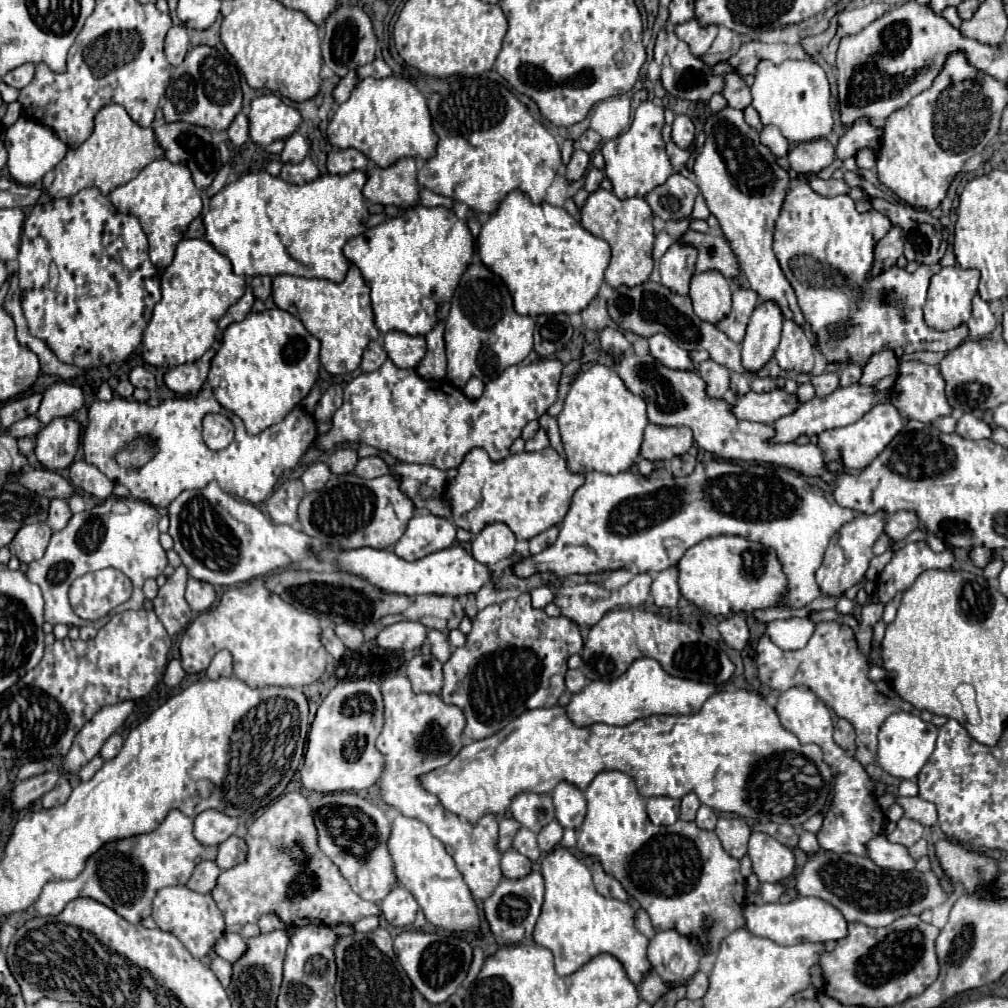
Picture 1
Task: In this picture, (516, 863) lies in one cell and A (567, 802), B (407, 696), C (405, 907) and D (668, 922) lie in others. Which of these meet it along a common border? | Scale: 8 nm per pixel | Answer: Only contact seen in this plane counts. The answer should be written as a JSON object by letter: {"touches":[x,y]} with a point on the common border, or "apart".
{"A":"apart","B":{"touches":[500,866]},"C":"apart","D":"apart"}

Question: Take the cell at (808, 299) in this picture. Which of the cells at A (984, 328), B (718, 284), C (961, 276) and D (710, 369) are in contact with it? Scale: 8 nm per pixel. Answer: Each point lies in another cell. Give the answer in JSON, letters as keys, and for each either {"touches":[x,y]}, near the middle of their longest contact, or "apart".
{"A":{"touches":[968,330]},"B":"apart","C":{"touches":[923,307]},"D":"apart"}

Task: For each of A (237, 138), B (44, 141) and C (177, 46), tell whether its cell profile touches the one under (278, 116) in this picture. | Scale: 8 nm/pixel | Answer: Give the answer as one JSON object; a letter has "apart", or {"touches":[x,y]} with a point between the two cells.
{"A":{"touches":[248,126]},"B":"apart","C":"apart"}

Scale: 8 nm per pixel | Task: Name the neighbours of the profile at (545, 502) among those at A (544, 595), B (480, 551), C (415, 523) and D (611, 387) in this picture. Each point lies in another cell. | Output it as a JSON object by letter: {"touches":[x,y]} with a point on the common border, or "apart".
{"A":"apart","B":{"touches":[499,522]},"C":{"touches":[452,523]},"D":{"touches":[568,468]}}

